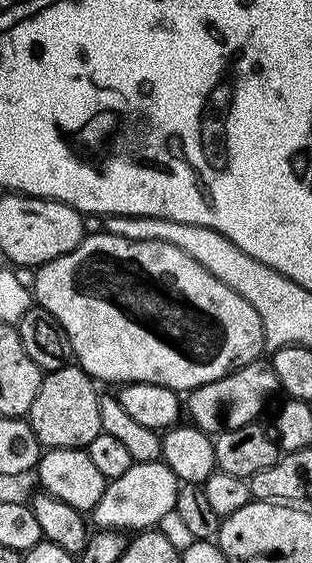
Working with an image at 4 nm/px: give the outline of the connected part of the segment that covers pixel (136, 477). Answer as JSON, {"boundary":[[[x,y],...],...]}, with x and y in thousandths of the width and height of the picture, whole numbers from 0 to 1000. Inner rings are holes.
{"boundary":[[[519,815],[490,822],[429,821],[413,829],[413,837],[401,837],[401,844],[375,844],[375,851],[343,856],[324,886],[311,886],[311,893],[285,906],[288,931],[317,943],[356,943],[372,936],[394,943],[410,943],[407,940],[420,940],[417,943],[455,943],[500,938],[529,915],[561,908],[577,860],[574,849],[561,847],[554,835]]]}

